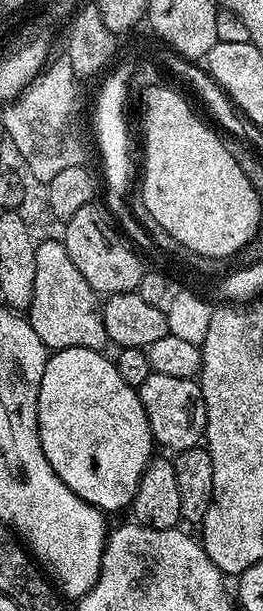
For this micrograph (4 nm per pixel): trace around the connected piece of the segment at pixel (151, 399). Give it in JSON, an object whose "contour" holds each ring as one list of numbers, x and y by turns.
{"contour":[[150,372,139,387,139,393,143,400,143,412,147,412,147,420,151,424,153,441,158,447,166,446,170,452,176,452,202,445,207,412,200,381]]}

